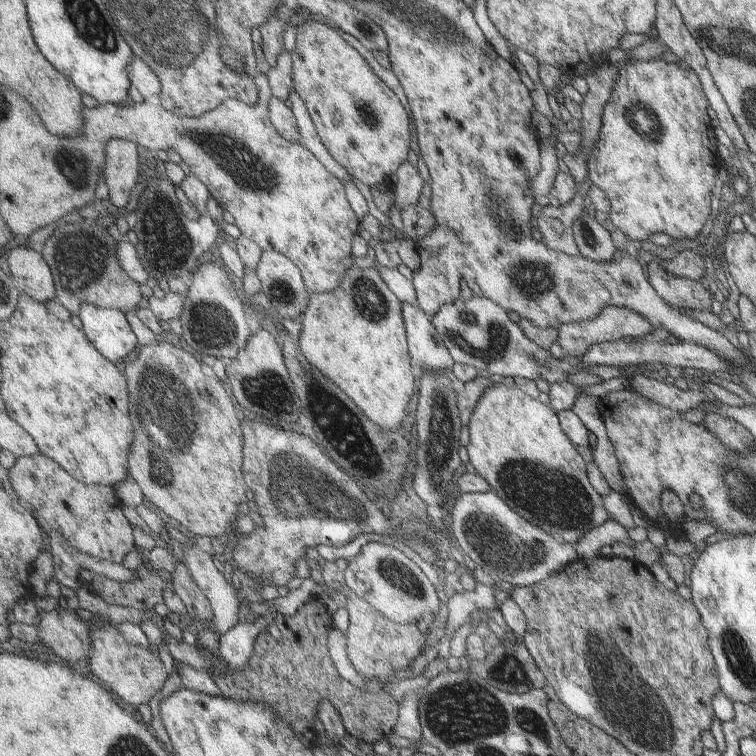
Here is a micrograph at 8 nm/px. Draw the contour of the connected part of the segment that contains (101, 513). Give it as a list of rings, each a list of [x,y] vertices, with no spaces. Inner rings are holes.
[[[35,451],[18,457],[15,466],[8,471],[9,482],[20,502],[26,503],[44,525],[63,536],[72,548],[98,560],[115,563],[122,563],[125,556],[137,548],[131,522],[113,487],[79,482],[59,462]]]

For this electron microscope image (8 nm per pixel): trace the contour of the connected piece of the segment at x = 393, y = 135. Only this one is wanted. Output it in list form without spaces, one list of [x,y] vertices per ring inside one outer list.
[[[306,19],[297,26],[293,52],[289,52],[289,56],[291,58],[291,71],[289,71],[289,75],[285,78],[290,81],[291,86],[293,86],[293,91],[303,102],[321,144],[323,144],[324,148],[335,162],[341,165],[351,177],[359,180],[359,182],[367,185],[369,188],[375,185],[380,187],[384,184],[384,181],[388,181],[389,174],[399,170],[402,163],[406,161],[407,150],[409,150],[409,120],[407,120],[407,114],[405,114],[403,106],[401,106],[399,100],[395,98],[395,94],[369,70],[369,66],[365,64],[365,60],[363,60],[339,34],[335,34],[331,28],[325,26],[325,24],[321,24],[321,22]]]

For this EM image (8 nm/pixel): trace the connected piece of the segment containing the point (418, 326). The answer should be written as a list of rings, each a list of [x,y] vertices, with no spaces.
[[[403,303],[401,310],[415,367],[420,371],[450,371],[454,361],[441,343],[441,336],[433,328],[430,318],[417,305]]]

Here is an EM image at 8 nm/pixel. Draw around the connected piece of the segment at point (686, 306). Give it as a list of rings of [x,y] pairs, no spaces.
[[[656,260],[647,266],[650,284],[654,290],[679,311],[699,310],[709,311],[711,297],[703,288],[703,284],[688,277],[667,274]]]

